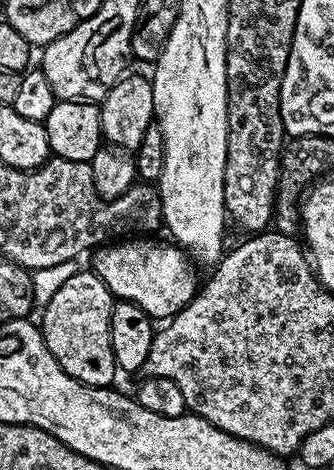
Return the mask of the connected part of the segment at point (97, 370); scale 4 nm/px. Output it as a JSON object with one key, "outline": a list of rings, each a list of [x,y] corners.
{"outline":[[[94,270],[79,271],[71,275],[51,295],[43,311],[41,330],[49,353],[69,377],[81,381],[86,387],[109,387],[116,381],[117,368],[111,344],[111,290],[97,277]]]}

